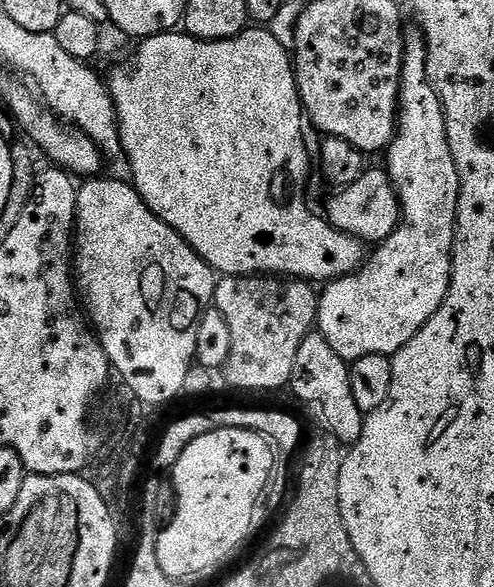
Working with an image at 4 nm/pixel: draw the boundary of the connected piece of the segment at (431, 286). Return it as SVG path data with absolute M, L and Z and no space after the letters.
M419 27L404 30L404 54L402 55L402 79L400 80L400 107L396 122L396 135L386 150L388 178L402 206L400 226L388 238L379 242L376 249L355 273L327 282L318 297L315 328L334 347L342 360L349 363L366 355L391 357L442 307L452 274L452 245L456 242L456 208L460 198L460 180L454 155L450 151L444 108L434 91L426 71L428 44Z

